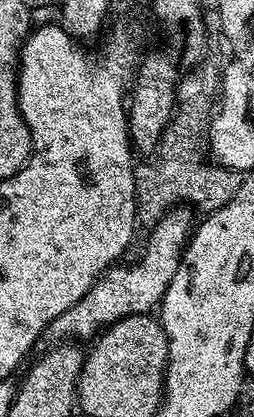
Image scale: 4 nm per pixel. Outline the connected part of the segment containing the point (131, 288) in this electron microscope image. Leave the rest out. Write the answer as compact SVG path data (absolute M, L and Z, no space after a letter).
M177 205L171 211L164 212L164 216L155 223L151 228L152 231L148 235L148 244L144 247L144 252L140 255L137 263L132 263L129 267L125 265L113 265L96 280L96 284L87 291L80 300L70 309L66 309L66 313L62 313L62 317L55 319L46 332L47 338L56 340L52 341L80 341L76 339L88 339L92 341L101 334L102 329L107 329L119 319L125 319L131 315L147 315L155 312L159 308L160 303L164 300L166 289L170 285L170 281L174 277L174 273L180 264L180 257L187 247L189 238L194 230L193 212L187 206Z

